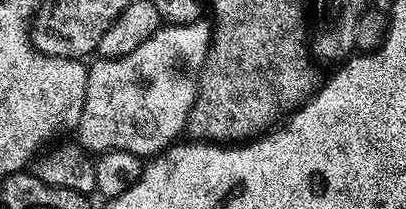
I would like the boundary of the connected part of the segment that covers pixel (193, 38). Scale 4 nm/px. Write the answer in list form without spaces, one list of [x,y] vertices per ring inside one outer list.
[[[205,20],[182,26],[165,24],[155,32],[155,36],[151,36],[151,40],[143,40],[143,44],[127,56],[98,57],[97,63],[88,67],[85,103],[79,124],[75,127],[75,138],[80,146],[93,156],[106,154],[109,150],[126,150],[138,154],[142,160],[149,160],[174,145],[189,125],[189,113],[197,99],[197,84],[201,81],[201,68],[209,50],[210,33],[210,23],[205,23]]]

